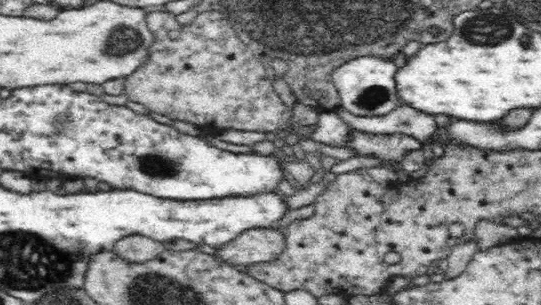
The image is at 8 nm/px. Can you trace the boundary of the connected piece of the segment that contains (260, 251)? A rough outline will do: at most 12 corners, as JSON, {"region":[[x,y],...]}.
{"region":[[275,228],[243,231],[215,249],[236,267],[274,260],[284,251]]}

